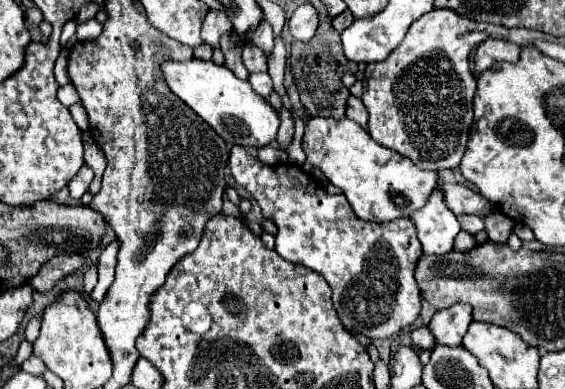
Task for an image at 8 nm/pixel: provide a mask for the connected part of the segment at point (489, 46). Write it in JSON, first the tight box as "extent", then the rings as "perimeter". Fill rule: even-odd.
{"extent":[475,38,519,72],"perimeter":[[[489,38],[485,42],[479,44],[477,52],[475,52],[475,64],[477,64],[477,72],[483,72],[487,68],[491,68],[495,62],[517,62],[519,58],[519,46],[507,40],[497,40],[497,38]]]}

